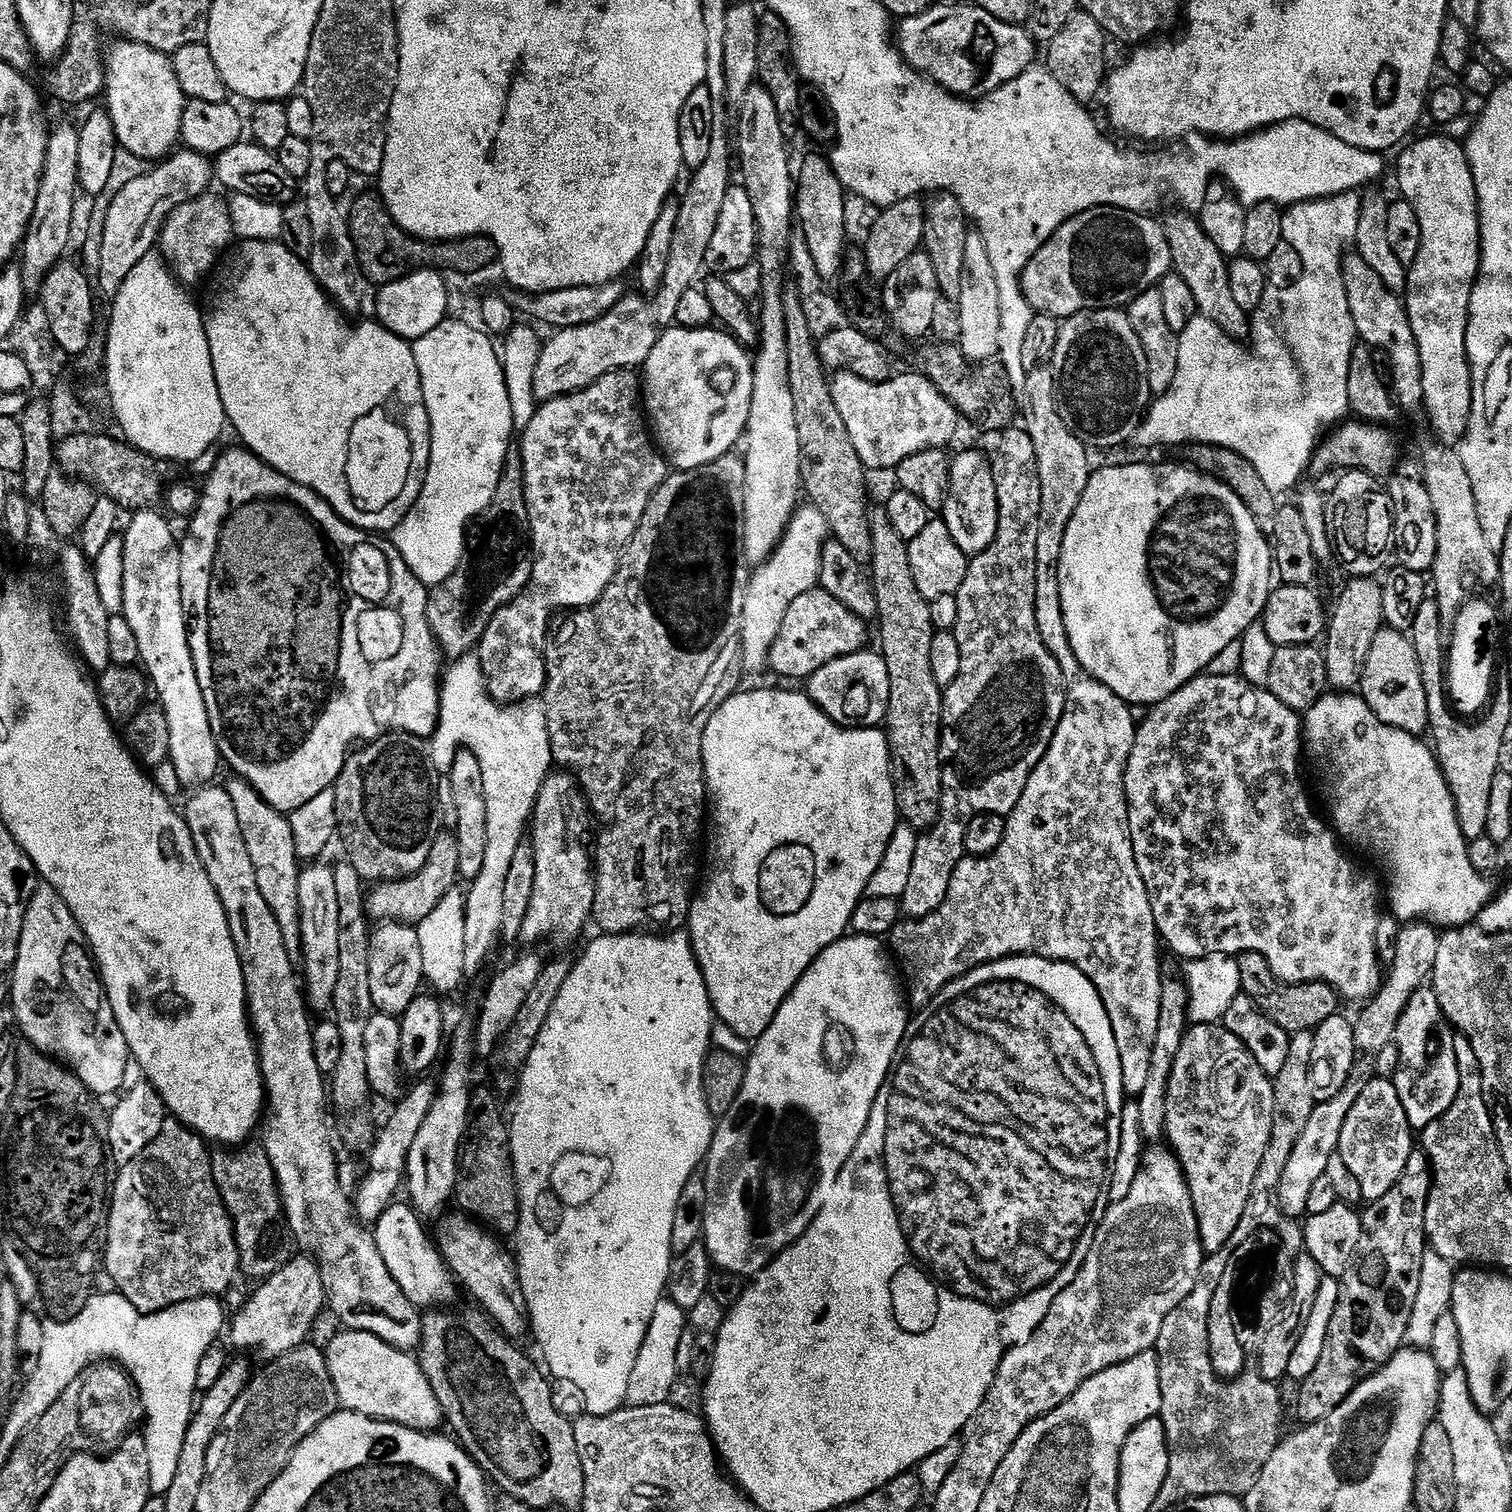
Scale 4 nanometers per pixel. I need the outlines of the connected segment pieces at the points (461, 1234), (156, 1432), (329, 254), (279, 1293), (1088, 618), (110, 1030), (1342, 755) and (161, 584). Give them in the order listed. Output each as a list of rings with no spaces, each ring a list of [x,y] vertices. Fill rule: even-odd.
[[[464,1214],[455,1215],[445,1215],[439,1221],[438,1247],[444,1261],[448,1263],[448,1271],[456,1277],[463,1289],[465,1286],[480,1302],[479,1307],[487,1313],[493,1325],[503,1335],[513,1342],[519,1341],[519,1336],[529,1335],[530,1327],[527,1302],[523,1296],[513,1253],[507,1252],[496,1241],[499,1239],[477,1221]]]
[[[115,1292],[96,1298],[74,1324],[47,1319],[38,1370],[26,1378],[22,1394],[12,1408],[7,1430],[31,1435],[68,1384],[77,1383],[100,1360],[116,1363],[131,1376],[143,1402],[151,1490],[155,1497],[167,1497],[195,1413],[201,1362],[226,1328],[220,1303],[217,1297],[204,1297],[187,1300],[164,1311],[142,1313],[124,1295]]]
[[[311,137],[311,162],[308,174],[302,181],[302,196],[310,215],[310,228],[314,233],[312,248],[308,255],[308,265],[312,275],[320,283],[320,287],[328,293],[341,311],[356,311],[362,304],[366,277],[361,270],[360,259],[354,246],[352,232],[345,211],[339,208],[337,197],[327,191],[327,165],[335,159],[324,152],[324,148],[316,148],[316,139]]]
[[[298,1254],[292,1257],[287,1264],[275,1272],[272,1276],[269,1276],[268,1279],[263,1281],[257,1288],[259,1288],[252,1296],[252,1298],[247,1302],[246,1306],[241,1310],[238,1317],[235,1318],[233,1324],[231,1321],[230,1332],[232,1328],[232,1340],[236,1347],[242,1350],[248,1350],[250,1352],[256,1352],[258,1355],[262,1356],[266,1360],[277,1360],[287,1357],[291,1352],[295,1352],[297,1349],[303,1347],[309,1340],[307,1340],[322,1312],[325,1311],[327,1303],[327,1292],[324,1286],[324,1276],[319,1266],[319,1261],[310,1254]]]
[[[1116,464],[1113,468],[1098,467],[1091,473],[1089,478],[1089,485],[1086,486],[1085,493],[1082,494],[1081,501],[1078,502],[1078,508],[1074,512],[1073,517],[1069,520],[1069,525],[1066,526],[1065,537],[1062,540],[1062,548],[1060,554],[1060,566],[1058,568],[1058,584],[1061,587],[1061,604],[1062,614],[1066,622],[1066,634],[1070,638],[1070,646],[1074,650],[1074,654],[1078,658],[1081,669],[1087,672],[1089,676],[1094,677],[1098,682],[1102,682],[1102,686],[1106,686],[1118,698],[1122,698],[1129,706],[1137,706],[1136,704],[1148,704],[1147,706],[1155,706],[1166,698],[1170,698],[1175,692],[1183,686],[1188,684],[1194,677],[1201,675],[1205,671],[1204,668],[1211,660],[1216,660],[1228,647],[1235,645],[1240,637],[1244,635],[1244,631],[1248,629],[1251,624],[1257,623],[1265,613],[1265,601],[1260,601],[1260,596],[1267,597],[1270,589],[1268,587],[1272,584],[1272,576],[1274,580],[1274,548],[1270,543],[1269,537],[1264,536],[1262,530],[1259,529],[1259,524],[1254,518],[1254,514],[1247,509],[1242,498],[1234,492],[1234,490],[1224,484],[1222,481],[1215,478],[1213,475],[1205,475],[1201,471],[1192,466],[1185,466],[1186,468],[1179,468],[1176,464]]]
[[[47,886],[37,887],[36,896],[31,904],[28,905],[28,917],[24,919],[16,966],[10,973],[10,1008],[16,1014],[16,1023],[19,1031],[23,1033],[25,1040],[32,1043],[33,1046],[35,1046],[38,1051],[44,1053],[44,1055],[52,1057],[53,1060],[67,1066],[71,1071],[75,1072],[76,1075],[80,1077],[80,1081],[91,1090],[93,1096],[105,1098],[104,1096],[112,1096],[119,1088],[123,1089],[125,1087],[124,1079],[126,1078],[127,1064],[130,1061],[130,1053],[128,1043],[126,1042],[126,1034],[122,1034],[122,1026],[118,1026],[118,1018],[114,1018],[114,1010],[108,1001],[108,995],[104,989],[104,982],[101,980],[97,965],[94,963],[93,957],[90,955],[89,949],[85,947],[84,943],[84,931],[78,926],[74,914],[70,914],[70,910],[66,906],[64,899],[52,888]]]
[[[1325,694],[1320,701],[1309,708],[1302,720],[1304,726],[1304,738],[1306,752],[1316,763],[1320,776],[1324,779],[1324,788],[1328,791],[1328,808],[1332,811],[1330,823],[1339,839],[1345,845],[1357,844],[1364,852],[1369,852],[1378,863],[1384,867],[1388,875],[1388,888],[1386,884],[1386,904],[1392,907],[1392,912],[1401,922],[1427,922],[1440,930],[1454,928],[1467,928],[1479,917],[1479,914],[1493,899],[1494,891],[1487,884],[1489,882],[1479,870],[1475,869],[1468,857],[1468,852],[1460,852],[1460,839],[1464,836],[1460,833],[1460,824],[1452,824],[1452,815],[1456,813],[1456,806],[1452,803],[1452,791],[1446,782],[1444,772],[1440,768],[1440,762],[1436,758],[1435,751],[1423,744],[1423,739],[1417,738],[1411,732],[1403,732],[1386,722],[1382,722],[1370,710],[1360,694]]]
[[[155,509],[137,511],[122,537],[123,562],[123,613],[122,620],[128,623],[132,636],[136,639],[136,648],[140,651],[140,660],[144,663],[143,671],[150,681],[151,687],[156,687],[160,695],[159,707],[164,709],[166,722],[170,722],[170,768],[176,771],[176,776],[184,784],[192,786],[208,786],[222,769],[222,757],[214,730],[210,726],[210,718],[206,710],[206,702],[202,694],[202,686],[198,682],[198,674],[194,666],[194,658],[188,641],[188,617],[182,602],[181,554],[178,538],[176,540],[165,518],[156,513]]]

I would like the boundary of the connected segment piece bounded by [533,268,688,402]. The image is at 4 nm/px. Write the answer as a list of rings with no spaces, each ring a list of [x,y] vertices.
[[[684,268],[672,276],[672,284],[662,282],[660,292],[651,299],[643,295],[625,295],[608,313],[586,325],[559,329],[540,349],[538,366],[534,370],[533,393],[537,401],[553,400],[559,396],[568,396],[571,392],[581,392],[607,372],[618,368],[639,369],[646,362],[650,350],[658,342],[664,331],[673,327],[678,302],[684,288]]]

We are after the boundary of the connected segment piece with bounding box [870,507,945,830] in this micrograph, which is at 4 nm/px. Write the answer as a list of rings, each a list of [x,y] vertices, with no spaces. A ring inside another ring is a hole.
[[[873,507],[870,512],[872,521],[872,562],[870,575],[876,586],[878,602],[878,625],[880,624],[879,651],[886,662],[886,670],[890,674],[890,702],[888,703],[888,719],[886,731],[888,747],[892,750],[892,774],[896,778],[896,805],[899,815],[912,828],[927,830],[936,826],[942,815],[943,784],[942,765],[940,761],[940,733],[944,714],[944,693],[934,682],[934,670],[930,670],[930,642],[934,635],[931,622],[930,601],[918,590],[914,574],[910,570],[908,545],[898,538],[894,526],[890,526],[890,518],[883,507]]]

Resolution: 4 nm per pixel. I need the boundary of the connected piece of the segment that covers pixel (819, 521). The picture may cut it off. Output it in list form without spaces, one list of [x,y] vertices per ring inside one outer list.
[[[815,506],[804,507],[797,507],[775,552],[751,573],[748,582],[740,635],[740,656],[742,664],[744,660],[745,666],[752,672],[760,672],[769,667],[768,655],[774,640],[778,638],[778,630],[782,630],[782,618],[786,618],[790,602],[794,602],[798,594],[806,594],[811,588],[817,587],[820,582],[820,559],[830,536],[828,523]]]

